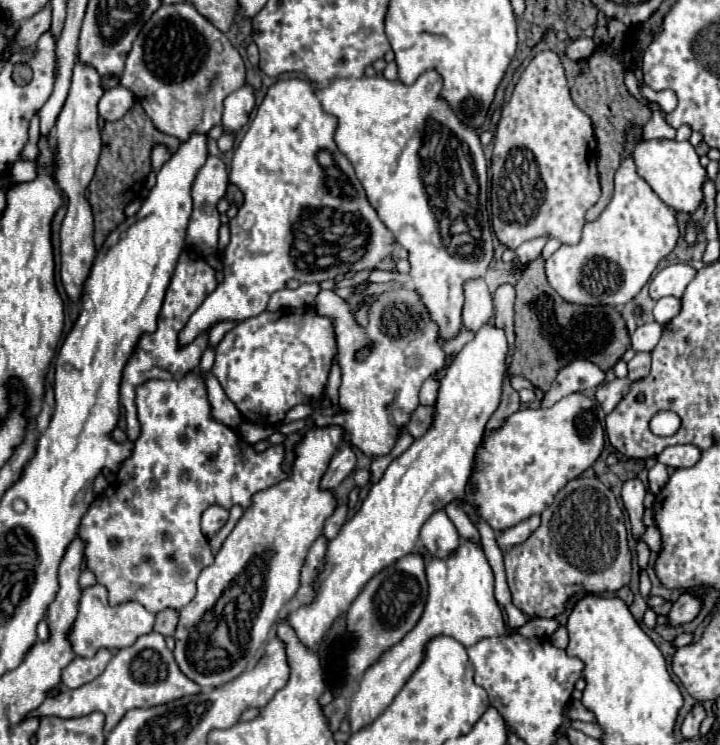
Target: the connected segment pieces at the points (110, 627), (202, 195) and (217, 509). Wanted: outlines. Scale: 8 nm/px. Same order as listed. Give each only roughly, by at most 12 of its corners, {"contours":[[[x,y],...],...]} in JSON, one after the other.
{"contours":[[[105,587],[81,595],[69,639],[79,657],[131,647],[153,631],[139,603],[111,607]],[[207,157],[193,183],[187,247],[215,253],[217,201],[229,179],[219,157]],[[209,505],[201,517],[201,529],[213,537],[229,519],[221,505]]]}

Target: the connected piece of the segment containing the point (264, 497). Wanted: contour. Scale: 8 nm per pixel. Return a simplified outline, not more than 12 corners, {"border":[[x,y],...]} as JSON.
{"border":[[309,429],[179,611],[201,687],[255,663],[323,521],[345,429]]}

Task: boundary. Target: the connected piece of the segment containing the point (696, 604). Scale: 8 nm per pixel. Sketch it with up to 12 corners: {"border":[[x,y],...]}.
{"border":[[685,591],[669,613],[673,627],[693,621],[703,609],[697,593]]}

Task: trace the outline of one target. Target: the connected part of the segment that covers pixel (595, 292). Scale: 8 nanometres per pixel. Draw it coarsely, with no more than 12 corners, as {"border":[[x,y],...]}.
{"border":[[629,155],[577,245],[547,259],[569,303],[625,305],[675,249],[675,211]]}

